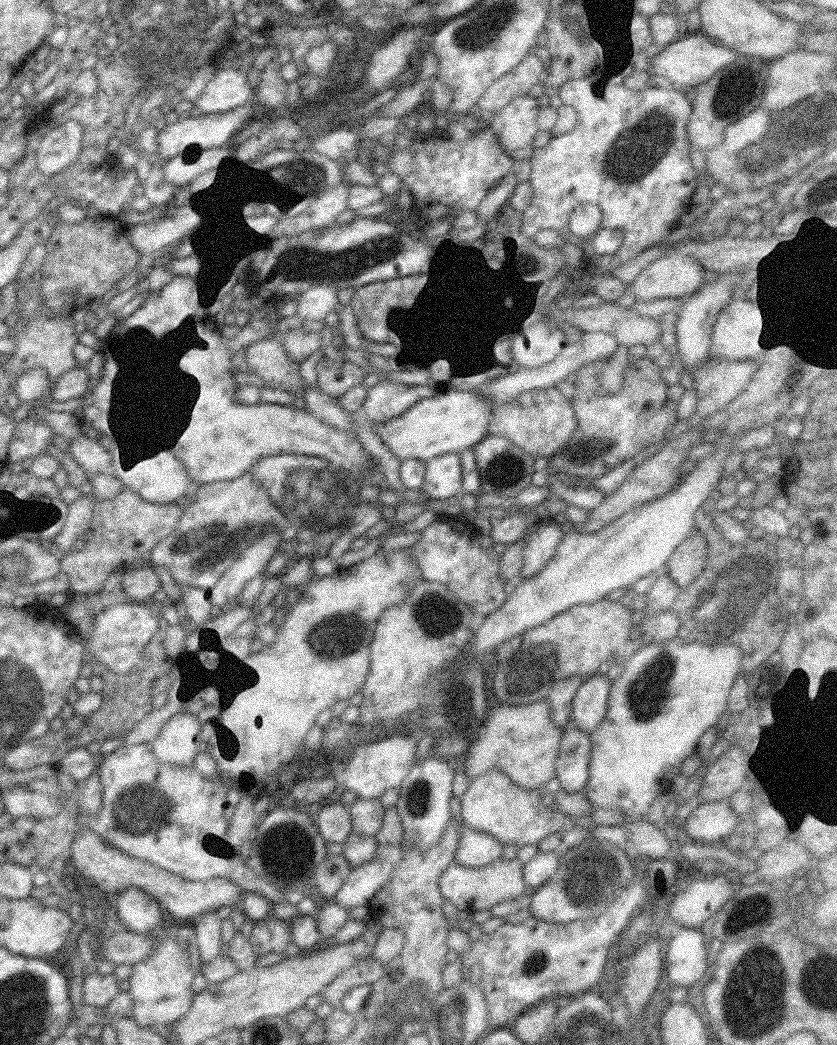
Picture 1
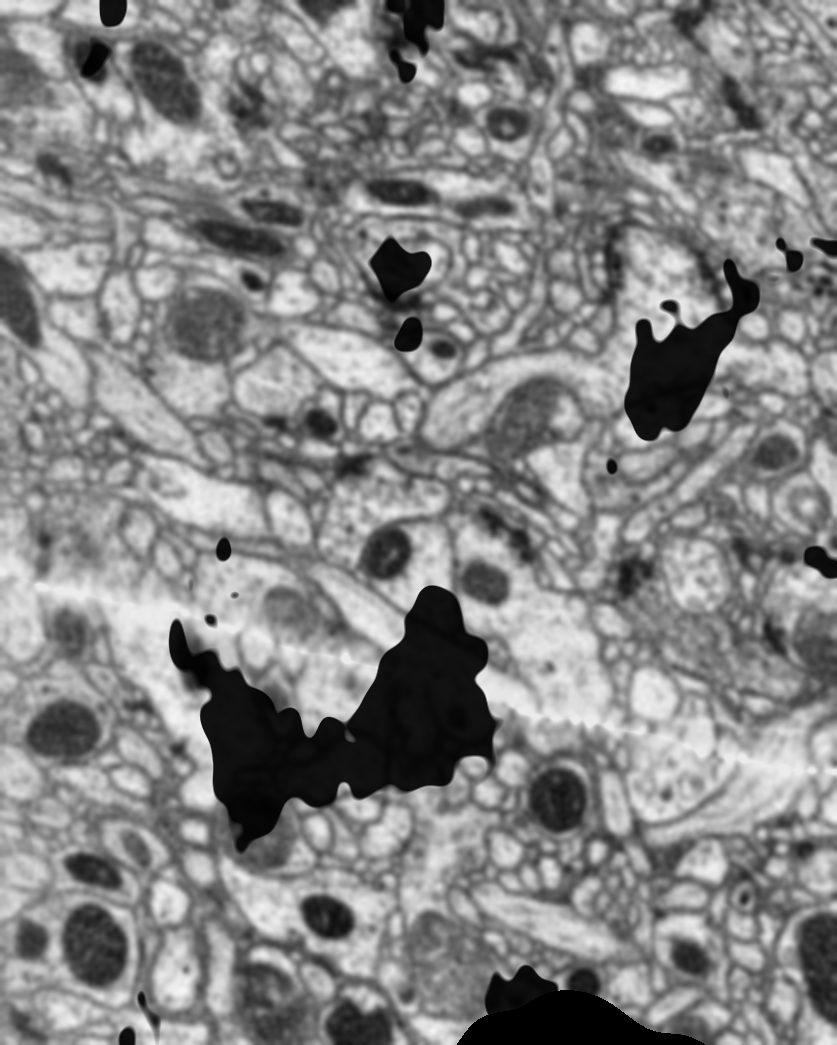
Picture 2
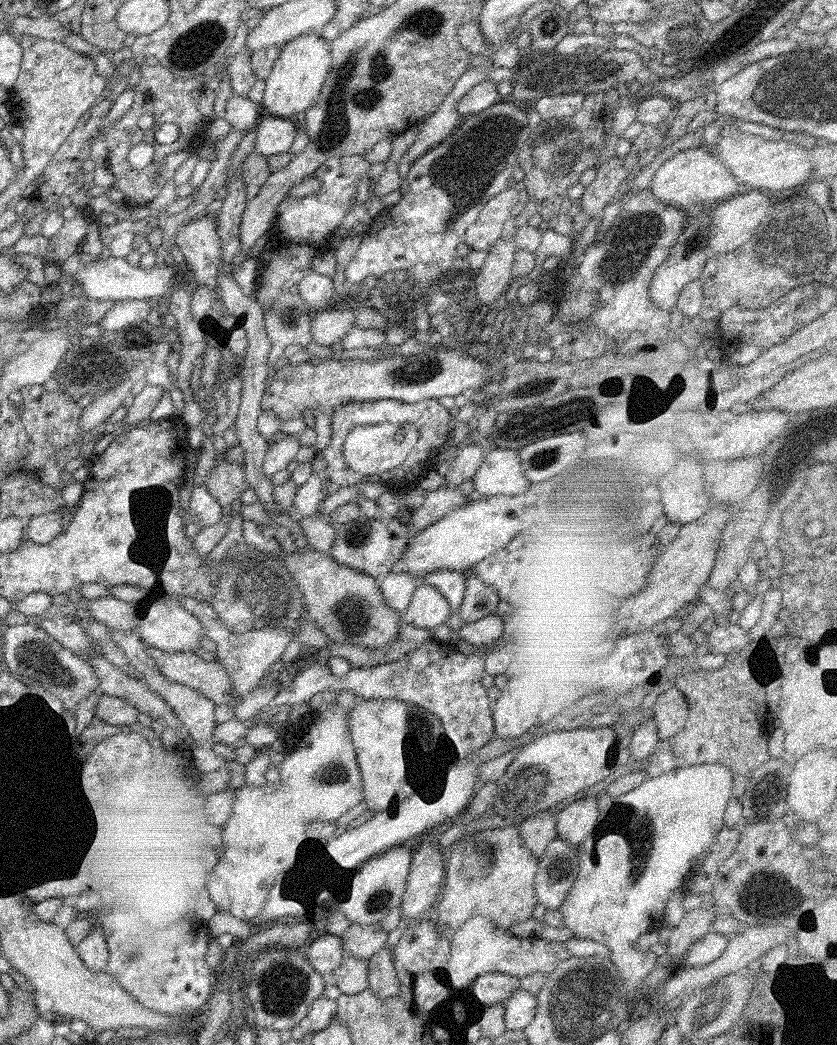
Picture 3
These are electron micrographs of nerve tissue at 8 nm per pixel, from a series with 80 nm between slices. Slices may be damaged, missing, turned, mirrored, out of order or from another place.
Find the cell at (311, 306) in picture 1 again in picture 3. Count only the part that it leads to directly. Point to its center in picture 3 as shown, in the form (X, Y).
(281, 455)

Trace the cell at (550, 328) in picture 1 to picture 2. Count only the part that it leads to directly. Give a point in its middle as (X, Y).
(293, 295)

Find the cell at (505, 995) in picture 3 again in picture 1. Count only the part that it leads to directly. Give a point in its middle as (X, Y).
(474, 850)

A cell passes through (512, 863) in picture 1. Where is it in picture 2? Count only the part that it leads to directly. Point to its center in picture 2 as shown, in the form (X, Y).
(387, 838)

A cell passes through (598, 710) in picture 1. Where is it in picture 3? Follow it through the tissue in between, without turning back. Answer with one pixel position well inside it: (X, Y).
(573, 825)

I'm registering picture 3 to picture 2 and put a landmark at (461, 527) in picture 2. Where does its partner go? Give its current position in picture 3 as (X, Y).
(350, 714)

